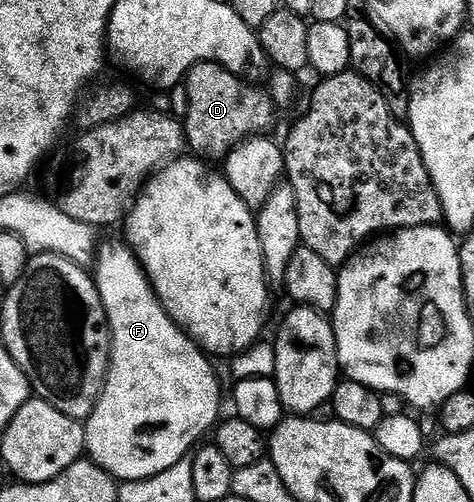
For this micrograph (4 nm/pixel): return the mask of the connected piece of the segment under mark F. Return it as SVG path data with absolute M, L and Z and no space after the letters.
M101 242L94 260L96 288L100 291L108 314L108 329L112 332L112 357L100 400L86 420L84 446L87 458L93 463L106 469L116 480L129 483L154 477L170 469L170 465L178 465L178 461L189 458L193 448L203 440L200 438L208 430L209 434L221 418L220 379L212 368L213 360L200 344L166 313L135 251L120 243Z

